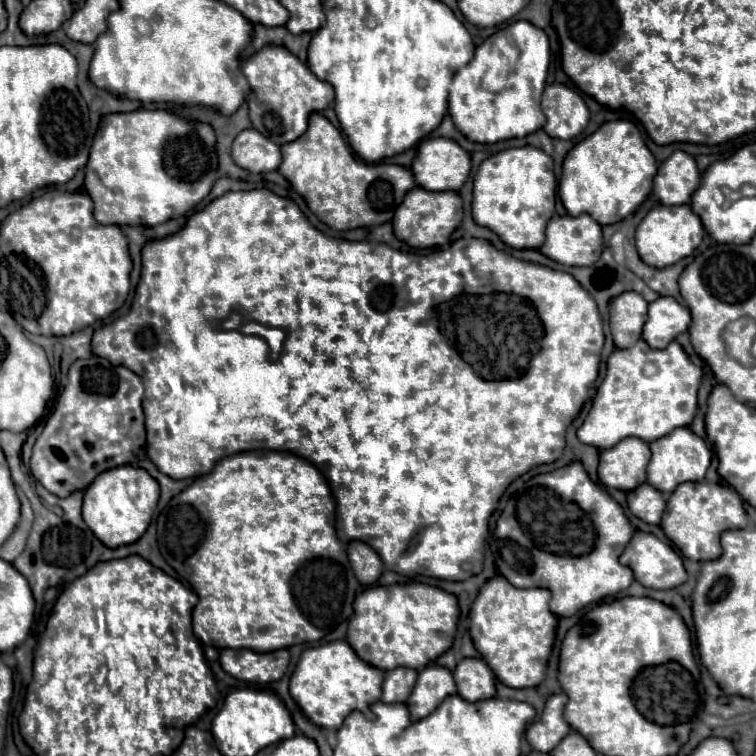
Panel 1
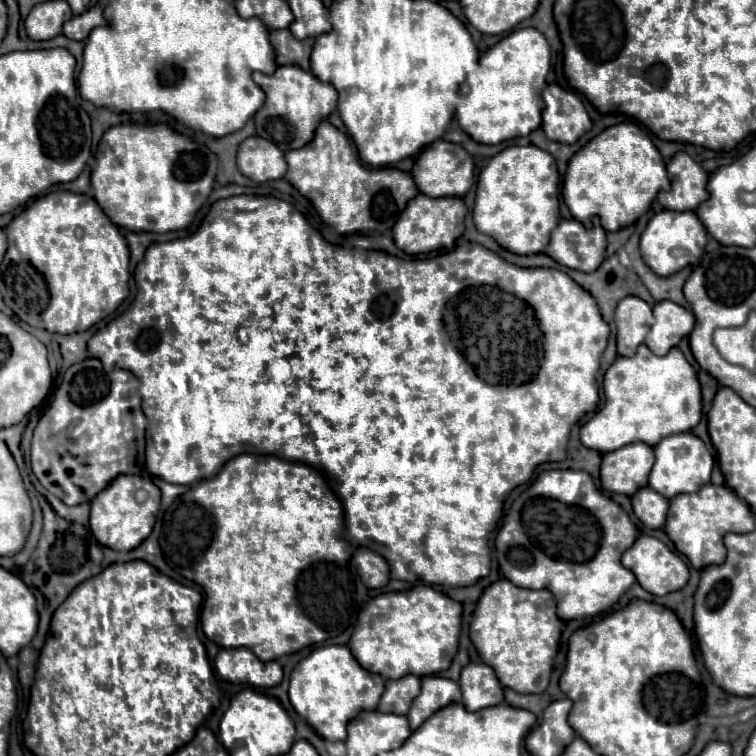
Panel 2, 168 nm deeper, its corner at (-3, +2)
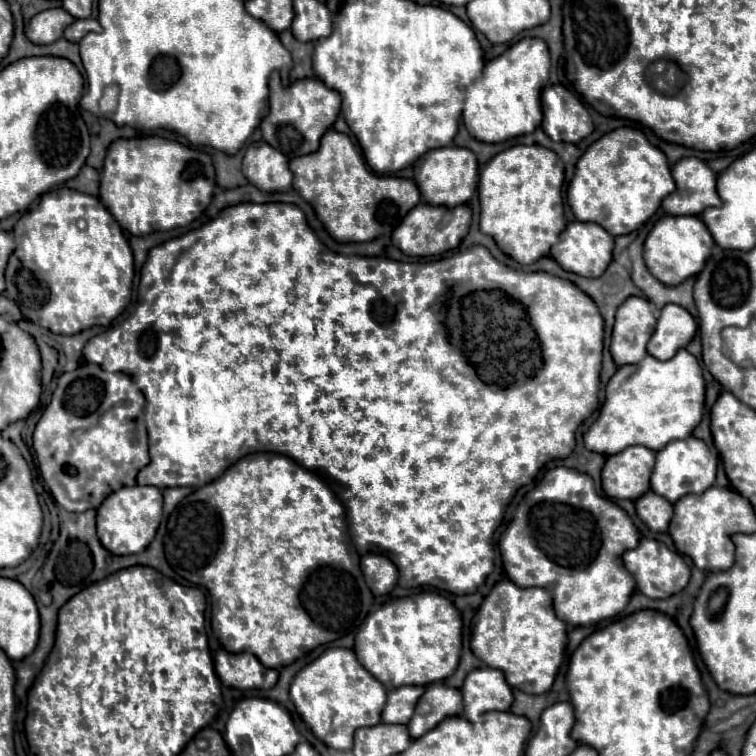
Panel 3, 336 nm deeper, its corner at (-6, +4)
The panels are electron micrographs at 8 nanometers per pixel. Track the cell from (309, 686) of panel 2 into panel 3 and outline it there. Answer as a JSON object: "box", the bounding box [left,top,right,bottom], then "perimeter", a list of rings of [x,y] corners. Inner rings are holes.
{"box":[290,647,386,751],"perimeter":[[[332,647],[298,671],[290,687],[290,697],[296,711],[320,741],[336,751],[350,751],[354,745],[354,731],[358,727],[372,727],[380,723],[386,689],[376,677],[370,677],[370,673],[362,669],[352,649]]]}

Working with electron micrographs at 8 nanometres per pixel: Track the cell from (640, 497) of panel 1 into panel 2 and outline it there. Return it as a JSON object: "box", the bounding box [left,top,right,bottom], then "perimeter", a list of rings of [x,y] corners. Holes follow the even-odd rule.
{"box":[631,487,669,529],"perimeter":[[[643,487],[631,497],[631,501],[633,501],[633,511],[643,525],[651,529],[661,529],[665,525],[669,501],[663,495],[659,495],[651,487]]]}

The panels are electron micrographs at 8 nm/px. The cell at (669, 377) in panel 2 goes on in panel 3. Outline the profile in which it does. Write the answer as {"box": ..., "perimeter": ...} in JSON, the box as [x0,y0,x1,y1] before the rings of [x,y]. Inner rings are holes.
{"box":[584,349,704,455],"perimeter":[[[680,349],[670,361],[658,361],[646,355],[638,365],[618,367],[606,385],[606,401],[600,417],[584,435],[584,445],[600,455],[614,455],[632,445],[644,445],[652,451],[664,449],[674,439],[692,435],[704,411],[704,377],[698,359]]]}

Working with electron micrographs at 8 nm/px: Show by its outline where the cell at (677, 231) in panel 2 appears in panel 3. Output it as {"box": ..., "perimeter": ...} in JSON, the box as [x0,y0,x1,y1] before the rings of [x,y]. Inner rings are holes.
{"box":[644,215,714,285],"perimeter":[[[666,215],[654,225],[650,235],[646,237],[644,261],[646,261],[646,267],[650,269],[650,273],[654,273],[654,277],[658,277],[658,281],[662,281],[664,285],[680,285],[682,281],[686,281],[688,277],[696,277],[704,269],[706,259],[712,253],[712,247],[714,247],[714,239],[698,217]]]}

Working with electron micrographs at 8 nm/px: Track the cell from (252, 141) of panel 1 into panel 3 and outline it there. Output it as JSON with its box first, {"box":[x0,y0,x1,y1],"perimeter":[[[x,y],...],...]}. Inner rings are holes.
{"box":[242,141,292,193],"perimeter":[[[266,141],[252,143],[246,149],[246,155],[242,159],[242,173],[252,185],[266,193],[282,193],[292,185],[288,159],[274,147],[266,145]]]}

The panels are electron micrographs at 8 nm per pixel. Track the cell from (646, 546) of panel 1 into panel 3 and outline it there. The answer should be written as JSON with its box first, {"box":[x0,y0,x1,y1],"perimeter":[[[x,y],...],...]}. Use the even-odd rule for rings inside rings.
{"box":[622,539,690,599],"perimeter":[[[642,539],[636,549],[630,549],[622,555],[622,561],[626,571],[634,577],[638,589],[650,599],[668,599],[670,595],[680,593],[690,579],[690,567],[686,565],[684,557],[654,539]]]}

